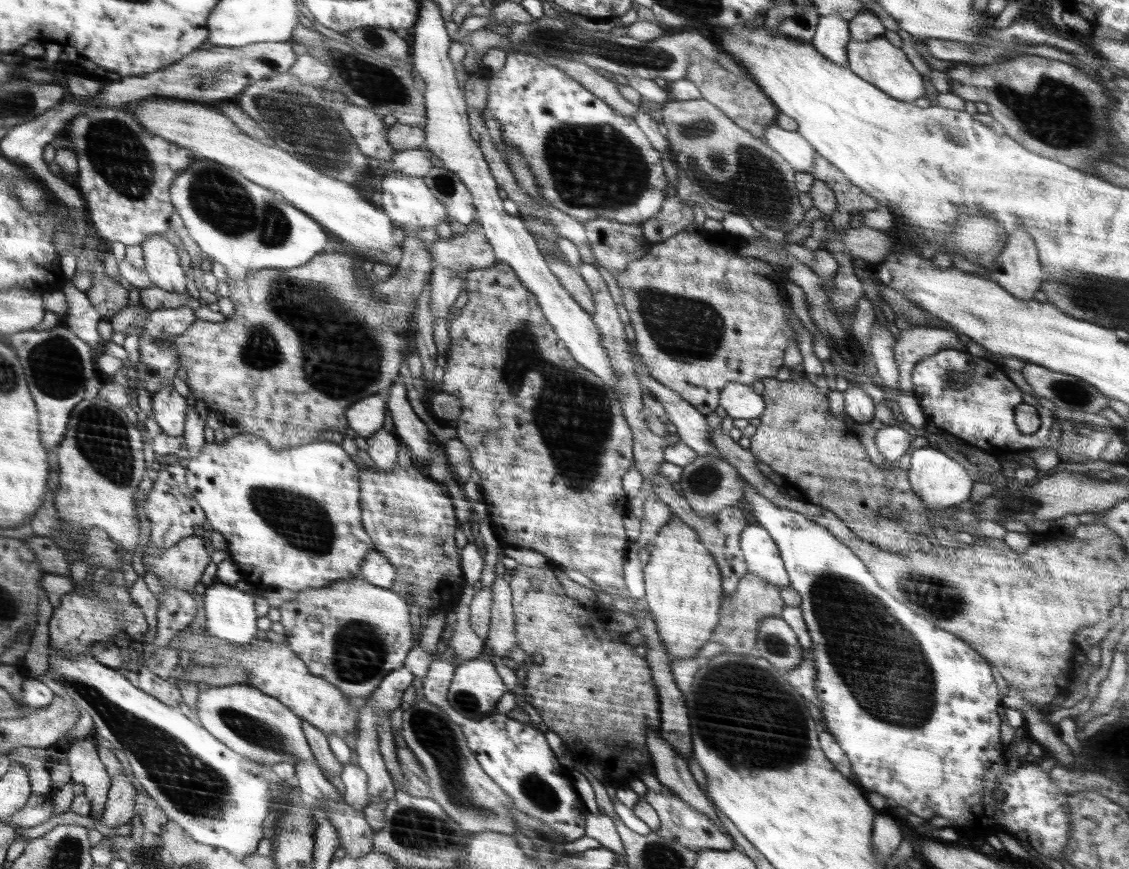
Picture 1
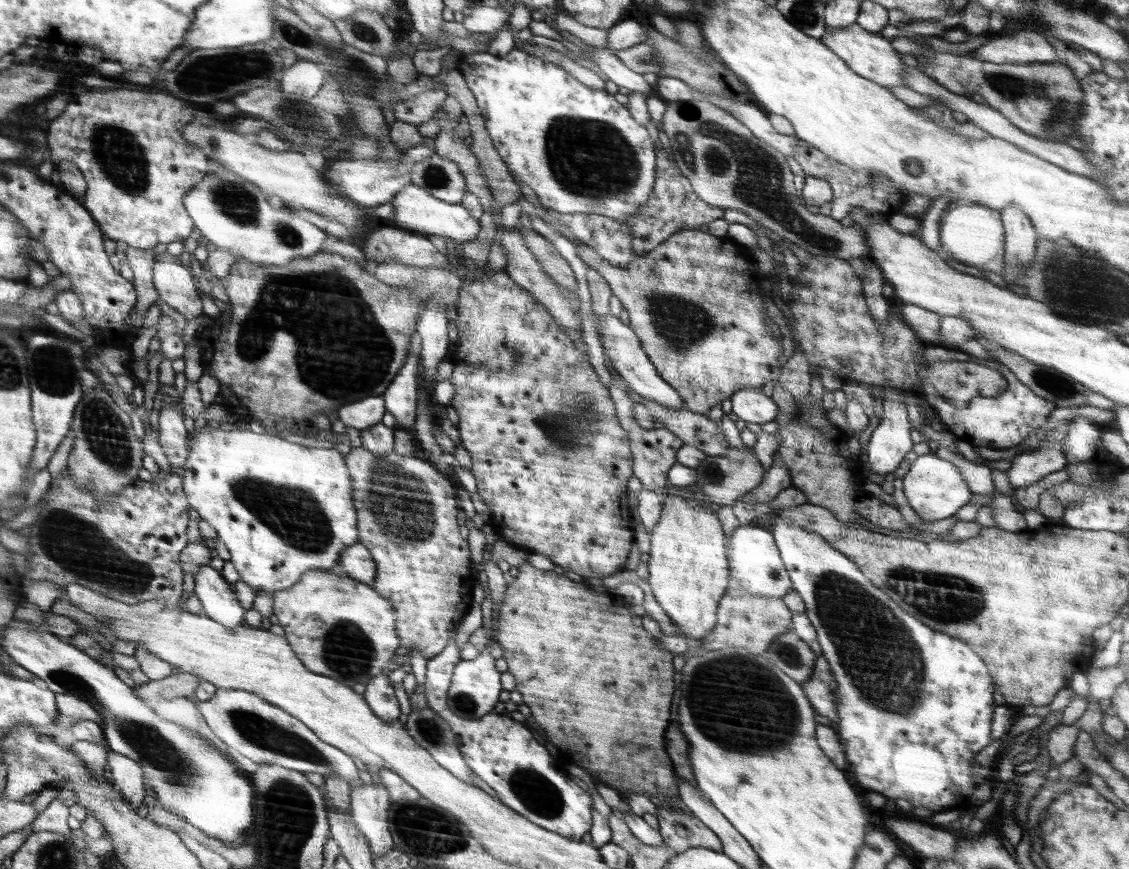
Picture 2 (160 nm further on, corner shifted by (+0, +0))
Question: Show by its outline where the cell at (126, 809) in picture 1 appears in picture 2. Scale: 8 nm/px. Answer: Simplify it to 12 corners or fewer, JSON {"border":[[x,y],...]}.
{"border":[[112,749],[113,784],[138,809],[148,792],[141,764]]}

